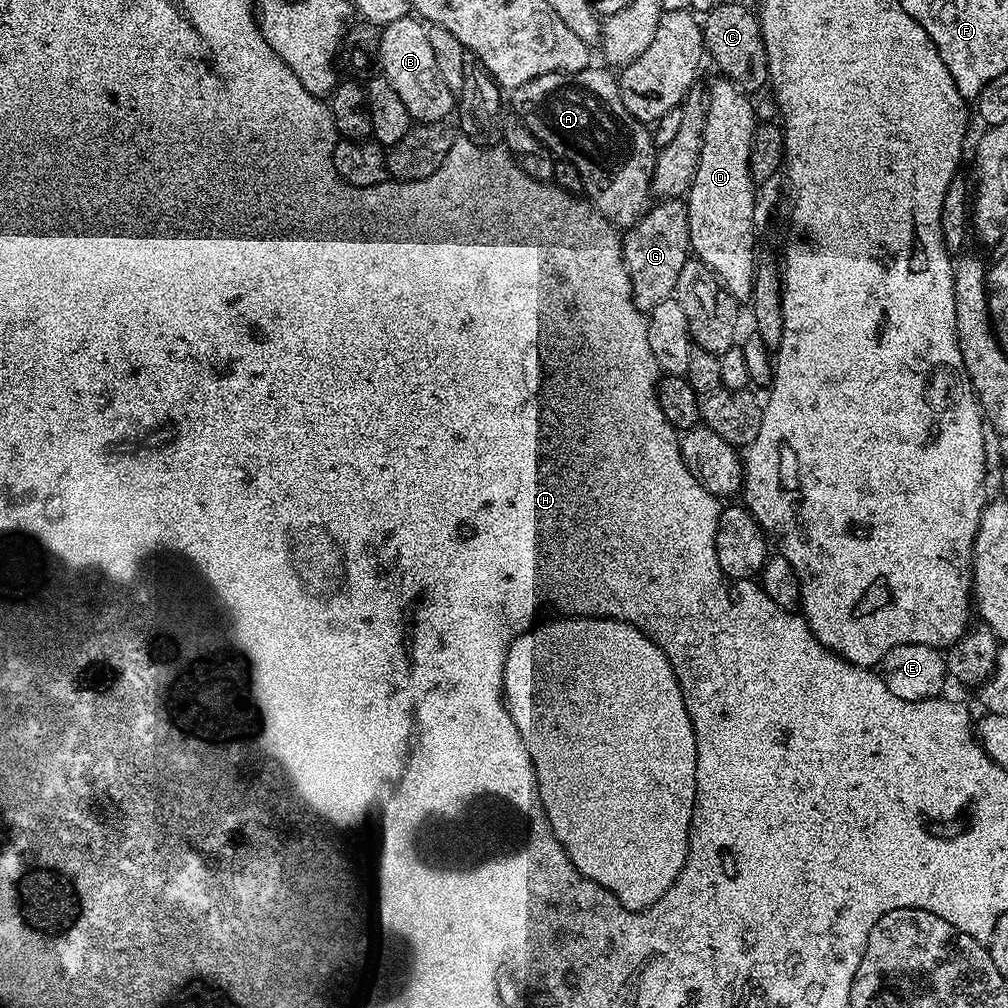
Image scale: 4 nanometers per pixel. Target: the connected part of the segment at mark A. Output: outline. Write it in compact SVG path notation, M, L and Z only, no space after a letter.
M589 66L583 68L581 72L551 72L550 74L542 74L538 78L534 78L530 82L526 82L522 86L511 89L510 96L512 96L512 104L510 100L510 108L512 108L517 117L523 120L524 127L528 131L534 134L534 138L538 138L540 143L552 153L553 157L556 158L567 158L572 161L574 166L578 170L578 174L581 175L581 180L584 183L583 195L593 204L594 207L600 213L602 213L605 218L607 218L612 224L615 224L617 229L627 230L632 227L632 225L637 224L648 211L650 207L650 201L653 199L654 193L652 190L652 175L654 174L654 168L656 166L656 153L658 151L658 144L652 141L652 136L650 133L649 125L644 124L640 120L635 120L630 114L630 110L626 110L626 102L622 102L622 94L620 93L620 82L619 79L607 67L599 66L600 68L595 68L595 66Z

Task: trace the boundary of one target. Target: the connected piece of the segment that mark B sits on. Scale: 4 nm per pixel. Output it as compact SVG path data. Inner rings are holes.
M409 14L398 18L398 22L390 22L383 25L378 45L379 52L379 71L390 82L390 86L394 86L394 90L398 93L398 98L402 98L404 103L404 111L409 112L412 118L438 124L447 121L449 119L447 116L451 112L453 115L454 109L458 104L457 97L446 86L446 82L442 82L442 78L438 74L438 66L434 62L434 49L430 47L428 28L419 19Z

